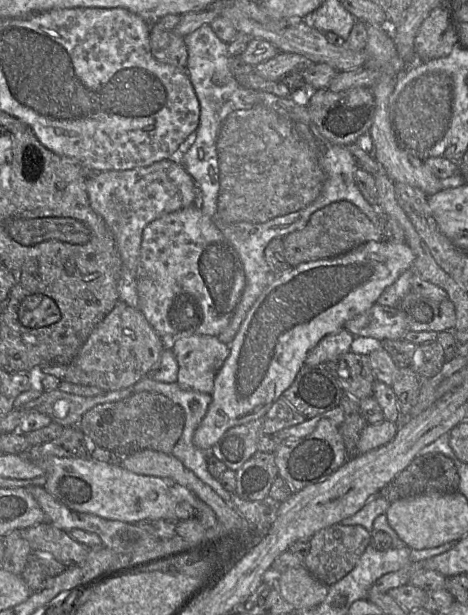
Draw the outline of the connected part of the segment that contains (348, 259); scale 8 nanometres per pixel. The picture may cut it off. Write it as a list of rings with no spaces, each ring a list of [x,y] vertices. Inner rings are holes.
[[[369,241],[341,255],[301,263],[272,276],[230,343],[230,354],[214,380],[212,401],[195,430],[194,445],[209,452],[228,429],[264,418],[272,405],[294,382],[299,370],[306,364],[308,352],[323,337],[340,331],[350,319],[377,303],[387,286],[405,270],[412,269],[414,258],[407,243]]]

